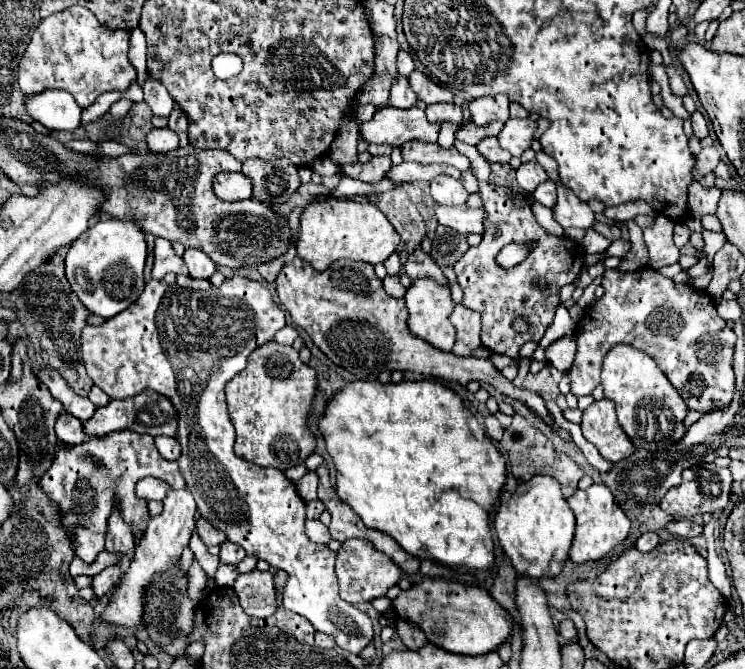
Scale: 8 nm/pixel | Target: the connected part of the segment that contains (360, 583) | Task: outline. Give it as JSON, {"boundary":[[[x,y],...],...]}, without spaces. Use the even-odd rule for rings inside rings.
{"boundary":[[[351,538],[345,540],[337,552],[337,562],[335,562],[335,572],[339,578],[339,588],[341,588],[341,598],[351,602],[351,604],[361,604],[361,602],[373,602],[375,598],[381,598],[387,594],[391,586],[395,586],[401,578],[399,566],[387,556],[381,554],[373,548],[373,544],[365,538]]]}

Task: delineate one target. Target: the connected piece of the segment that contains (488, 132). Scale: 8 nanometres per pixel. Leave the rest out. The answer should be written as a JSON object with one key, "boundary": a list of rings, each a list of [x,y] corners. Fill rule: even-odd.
{"boundary":[[[467,122],[465,126],[461,126],[457,130],[457,140],[459,142],[465,142],[465,144],[477,144],[481,142],[483,138],[489,138],[489,136],[497,136],[501,132],[503,124],[501,122],[491,122],[487,126],[477,126],[473,122]]]}

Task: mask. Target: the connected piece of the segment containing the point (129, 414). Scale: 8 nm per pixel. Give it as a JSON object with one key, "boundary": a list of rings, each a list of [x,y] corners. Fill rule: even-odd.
{"boundary":[[[145,390],[135,398],[125,398],[125,400],[109,400],[107,406],[101,406],[95,410],[93,418],[89,418],[89,422],[85,422],[85,430],[91,436],[105,436],[107,432],[115,432],[115,430],[133,430],[133,432],[141,432],[141,434],[149,434],[149,436],[175,436],[177,434],[177,414],[173,404],[153,392],[153,390]]]}

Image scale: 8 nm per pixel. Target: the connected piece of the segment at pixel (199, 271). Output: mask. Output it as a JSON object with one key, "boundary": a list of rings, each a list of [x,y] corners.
{"boundary":[[[187,248],[185,254],[183,254],[183,260],[185,260],[187,268],[189,268],[191,278],[211,278],[215,274],[215,270],[217,270],[213,260],[205,252],[201,252],[197,248]]]}

